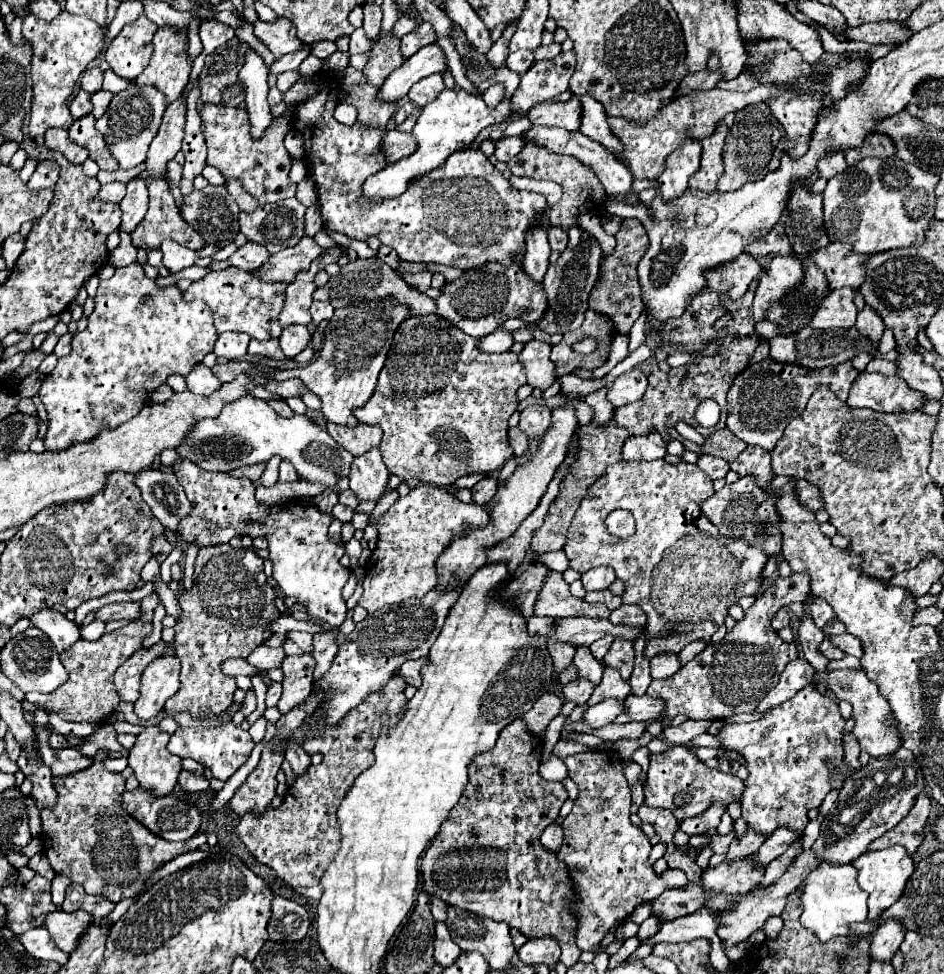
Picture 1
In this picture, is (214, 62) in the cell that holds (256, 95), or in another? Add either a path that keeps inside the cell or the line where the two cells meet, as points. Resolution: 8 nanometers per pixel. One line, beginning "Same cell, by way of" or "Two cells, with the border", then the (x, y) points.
Two cells, with the border (244, 101), (245, 88), (244, 85), (239, 81), (237, 75), (241, 70), (242, 64), (245, 62), (244, 56), (246, 46)

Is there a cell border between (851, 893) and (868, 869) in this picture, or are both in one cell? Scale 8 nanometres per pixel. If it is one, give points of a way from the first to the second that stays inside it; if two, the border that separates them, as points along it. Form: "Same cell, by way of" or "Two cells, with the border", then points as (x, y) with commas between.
Two cells, with the border (849, 936), (851, 925), (866, 923), (866, 920), (869, 918), (868, 894), (858, 884), (858, 871), (852, 864)

